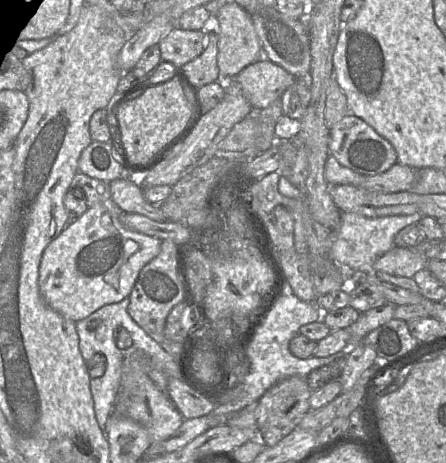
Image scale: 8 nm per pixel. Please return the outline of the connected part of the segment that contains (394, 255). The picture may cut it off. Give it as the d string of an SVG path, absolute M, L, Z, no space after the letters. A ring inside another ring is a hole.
M394 246L377 258L373 269L390 275L413 278L415 273L426 268L426 261L427 258L422 253L408 247Z

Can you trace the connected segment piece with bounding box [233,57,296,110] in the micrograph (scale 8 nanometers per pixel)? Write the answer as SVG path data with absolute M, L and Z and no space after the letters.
M265 57L246 66L233 79L253 110L269 106L296 81L295 76Z

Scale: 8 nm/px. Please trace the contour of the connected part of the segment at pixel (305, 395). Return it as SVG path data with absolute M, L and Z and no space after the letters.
M291 376L285 378L270 389L259 399L256 406L258 439L265 447L273 447L285 436L291 433L310 410L309 398L312 394L306 377Z

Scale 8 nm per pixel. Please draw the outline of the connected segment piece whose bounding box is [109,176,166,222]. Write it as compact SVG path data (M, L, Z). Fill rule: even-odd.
M126 176L109 182L111 199L123 212L144 215L158 222L166 221L160 204L152 204L145 198L143 189Z

